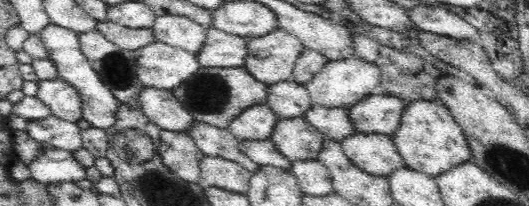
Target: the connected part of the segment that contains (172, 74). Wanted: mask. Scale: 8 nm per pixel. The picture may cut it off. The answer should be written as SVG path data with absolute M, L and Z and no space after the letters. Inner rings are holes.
M161 41L136 49L134 56L139 81L165 91L187 81L200 66L196 55Z

